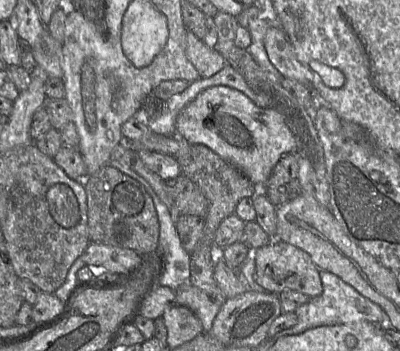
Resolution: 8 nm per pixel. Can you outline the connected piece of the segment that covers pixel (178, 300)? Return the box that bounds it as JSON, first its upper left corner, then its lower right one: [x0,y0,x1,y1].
[175,284,223,333]

